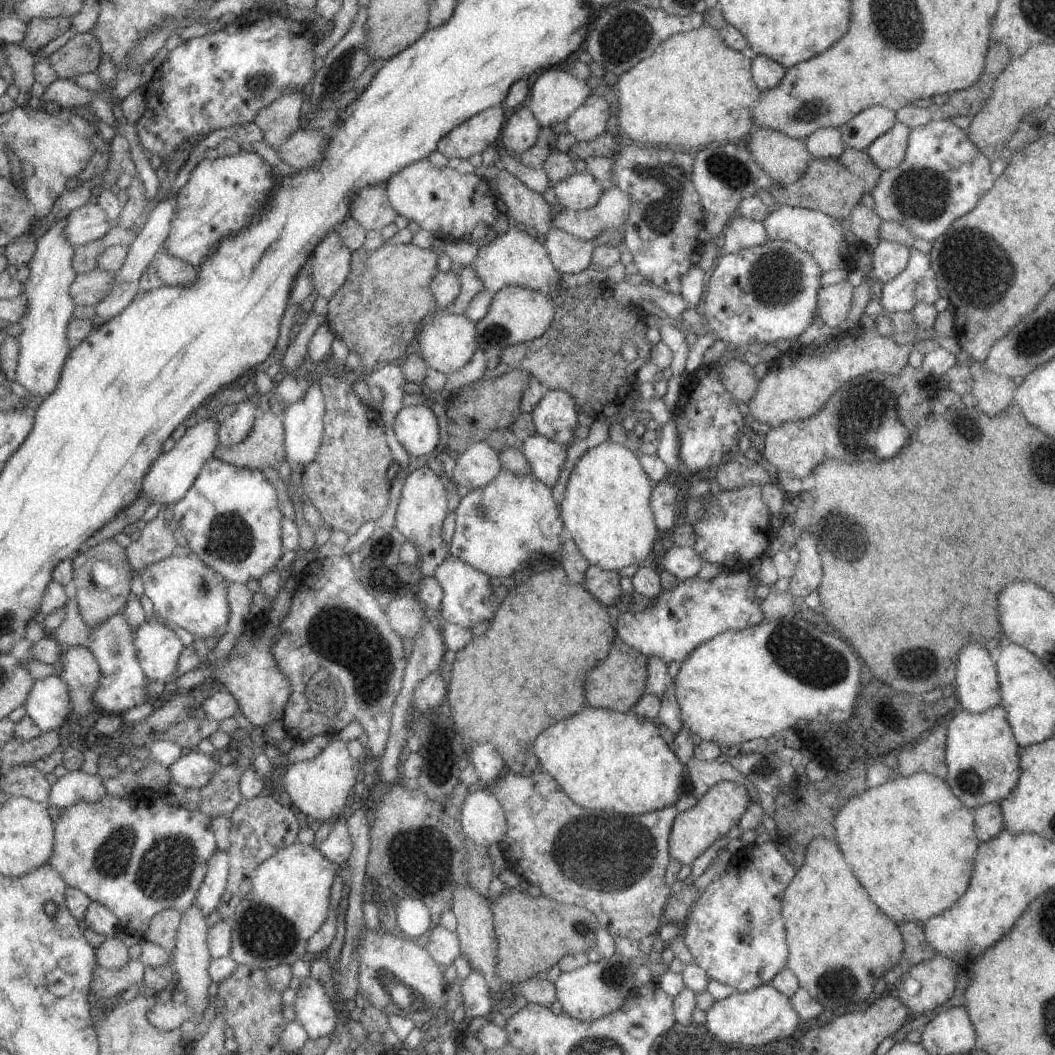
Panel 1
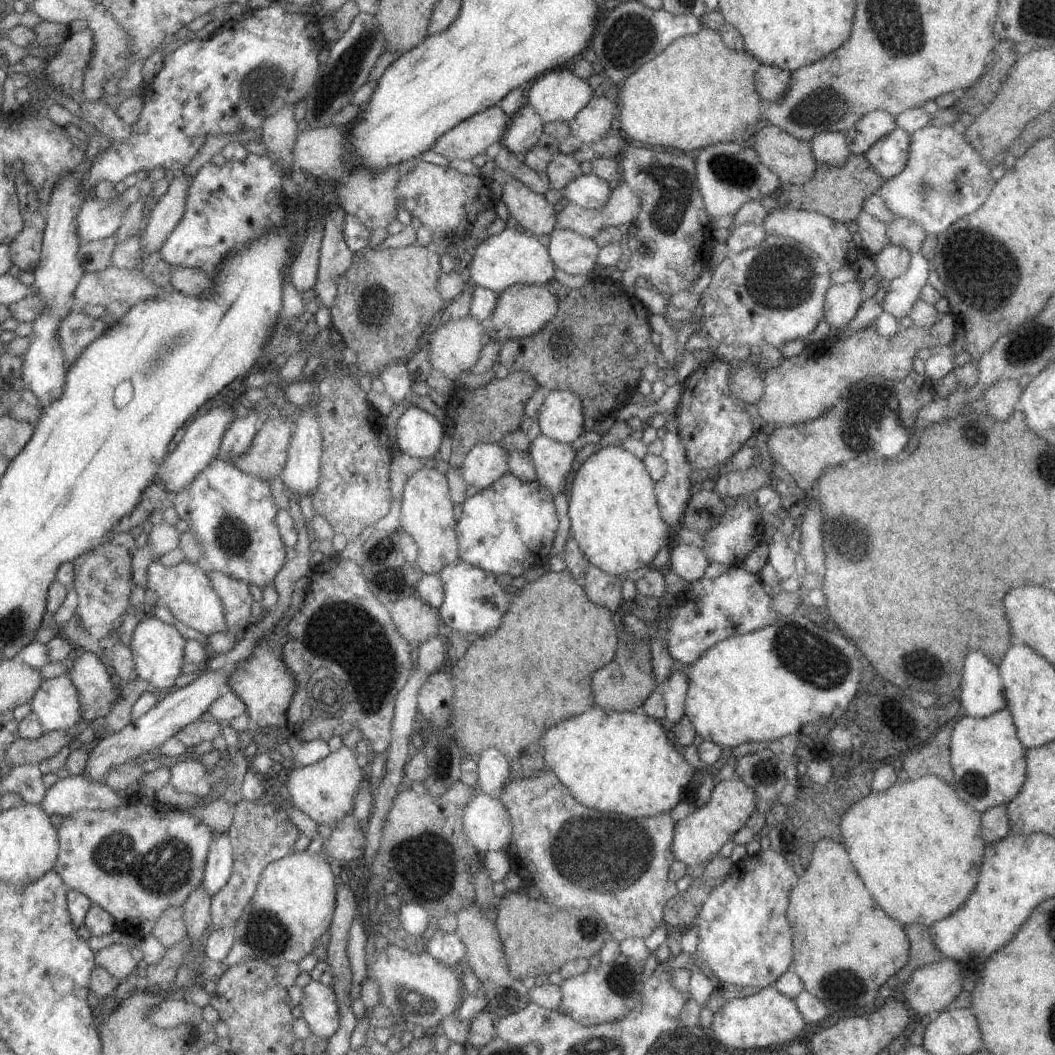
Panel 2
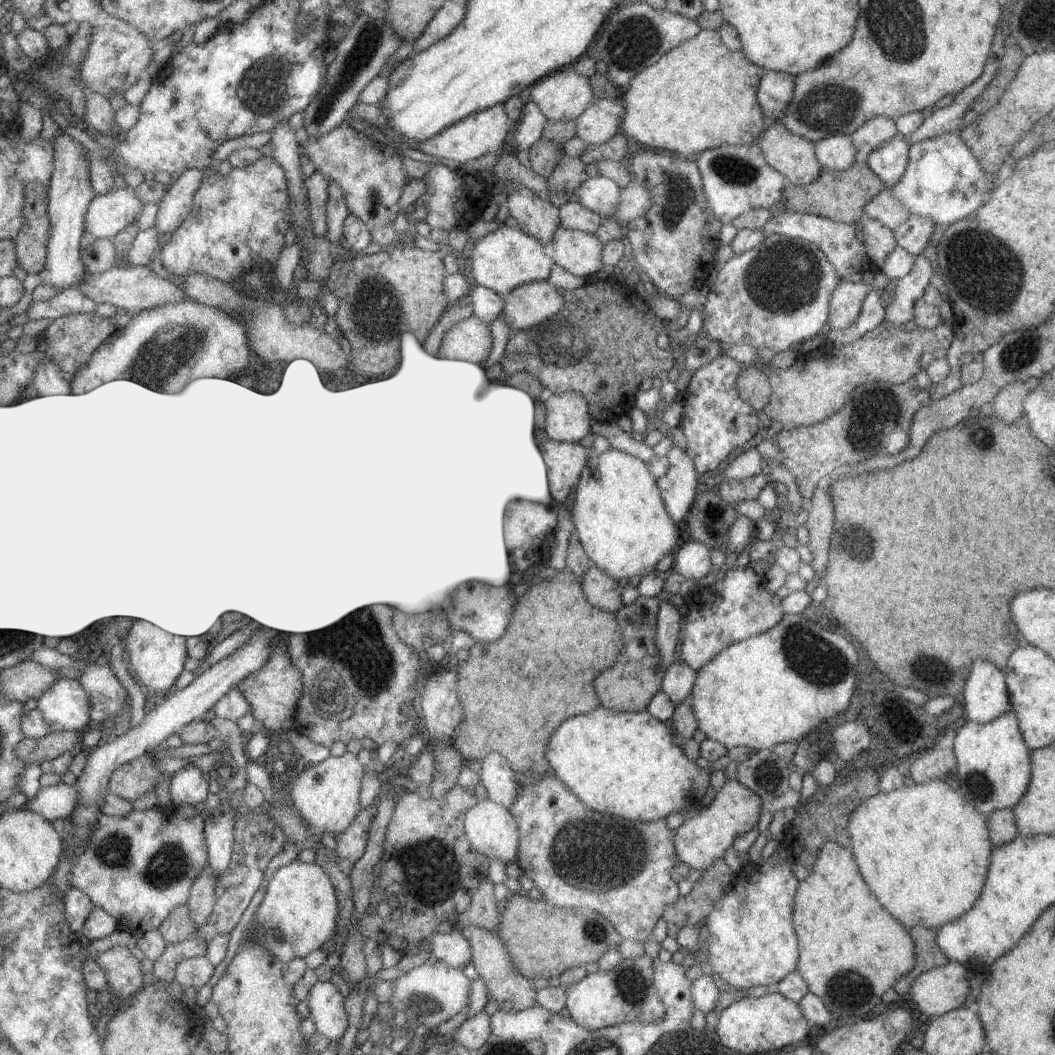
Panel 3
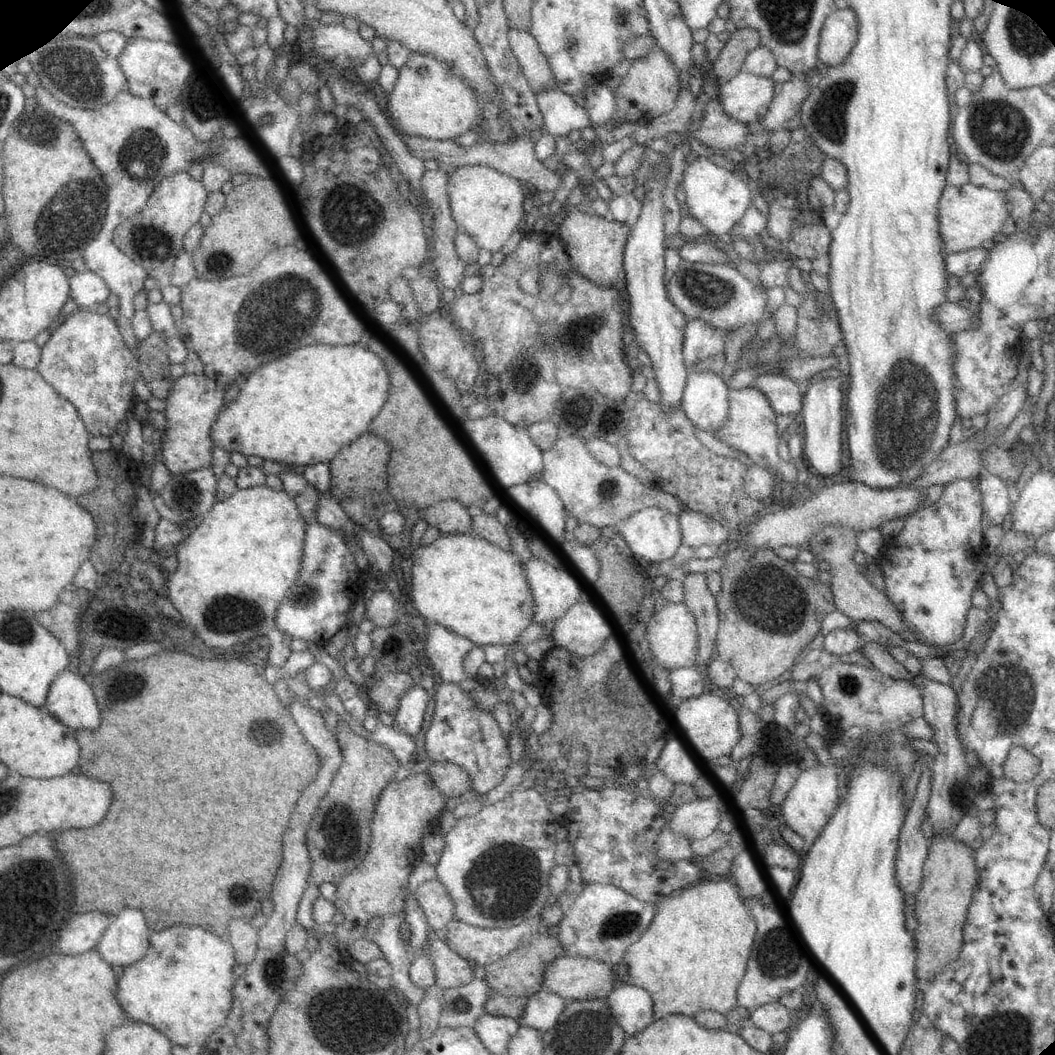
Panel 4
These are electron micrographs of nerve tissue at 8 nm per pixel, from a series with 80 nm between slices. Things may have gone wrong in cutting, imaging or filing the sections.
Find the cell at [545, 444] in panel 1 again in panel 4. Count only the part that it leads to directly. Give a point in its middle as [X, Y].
[556, 590]

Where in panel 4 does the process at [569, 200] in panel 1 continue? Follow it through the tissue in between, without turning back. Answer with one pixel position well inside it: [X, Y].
[699, 817]

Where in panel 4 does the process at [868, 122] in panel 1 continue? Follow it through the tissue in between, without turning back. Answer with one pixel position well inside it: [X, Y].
[524, 1049]

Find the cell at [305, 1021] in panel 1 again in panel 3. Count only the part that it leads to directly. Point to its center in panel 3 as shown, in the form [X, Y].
[326, 1006]

